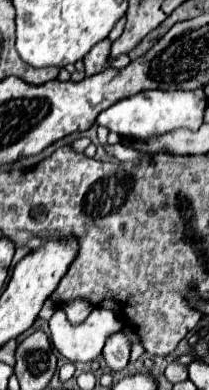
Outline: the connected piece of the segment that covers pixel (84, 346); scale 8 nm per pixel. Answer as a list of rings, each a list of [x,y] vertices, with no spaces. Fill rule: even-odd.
[[[95,307],[91,315],[79,325],[71,325],[61,309],[57,309],[49,319],[49,339],[53,347],[75,363],[97,359],[109,333],[117,333],[121,329],[123,321],[103,307]]]

